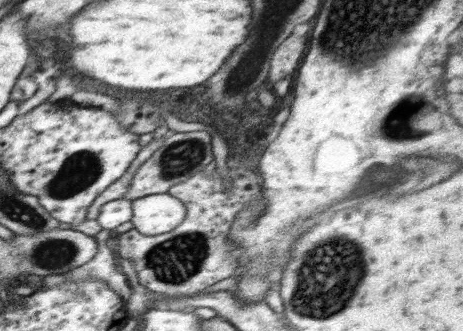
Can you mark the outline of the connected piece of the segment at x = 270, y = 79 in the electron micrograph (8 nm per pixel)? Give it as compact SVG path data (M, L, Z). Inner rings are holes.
M292 33L276 48L269 62L269 73L265 84L267 88L272 90L278 80L291 76L292 72L298 68L300 58L305 55L306 42L308 38L304 36L298 38Z

